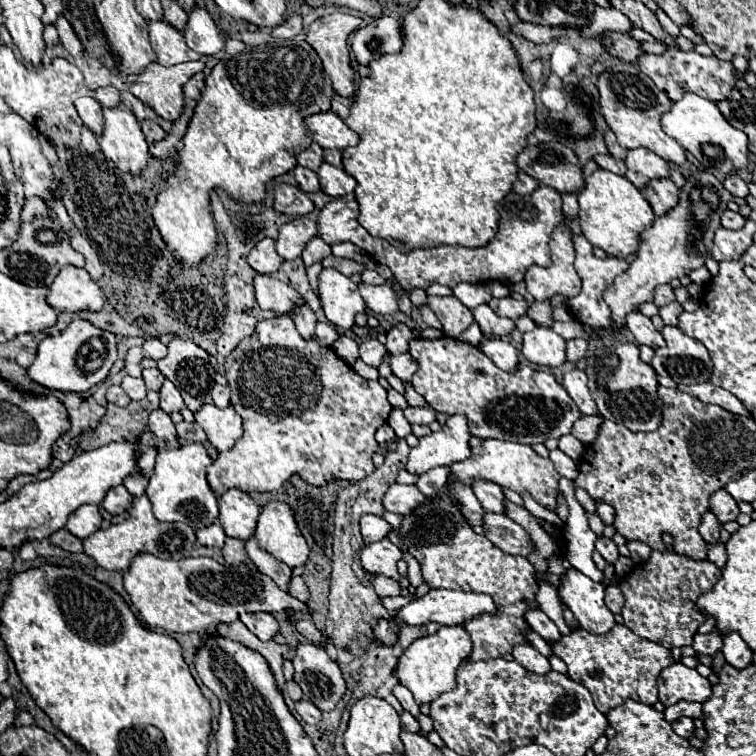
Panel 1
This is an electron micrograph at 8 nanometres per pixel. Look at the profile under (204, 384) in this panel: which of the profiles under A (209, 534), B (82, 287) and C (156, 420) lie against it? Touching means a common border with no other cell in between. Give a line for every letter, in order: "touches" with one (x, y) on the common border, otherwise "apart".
A: apart
B: apart
C: apart

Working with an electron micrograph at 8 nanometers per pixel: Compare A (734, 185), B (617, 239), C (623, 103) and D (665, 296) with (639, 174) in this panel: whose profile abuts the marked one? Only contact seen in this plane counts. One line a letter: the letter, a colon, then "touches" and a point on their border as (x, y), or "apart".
A: apart
B: touches (633, 183)
C: touches (652, 151)
D: apart

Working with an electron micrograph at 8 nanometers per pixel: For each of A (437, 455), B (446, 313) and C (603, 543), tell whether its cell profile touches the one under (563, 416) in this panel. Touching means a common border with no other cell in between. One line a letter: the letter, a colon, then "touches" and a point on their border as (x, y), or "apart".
A: touches (466, 419)
B: touches (450, 336)
C: apart

